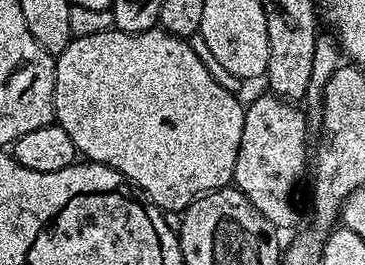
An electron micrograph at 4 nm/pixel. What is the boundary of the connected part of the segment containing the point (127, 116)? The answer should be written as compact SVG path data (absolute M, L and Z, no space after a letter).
M155 28L148 32L129 34L123 30L109 29L104 32L96 32L96 36L84 36L74 38L64 52L56 56L54 64L54 122L68 136L72 136L72 144L75 151L83 159L99 162L126 177L131 186L137 188L150 201L155 202L164 212L181 212L204 194L211 190L221 190L229 187L234 181L234 169L236 168L236 156L240 152L240 136L244 132L244 116L246 106L238 103L238 98L230 90L225 90L214 79L214 74L202 63L202 58L190 47L191 43L184 38L177 38L168 31Z

